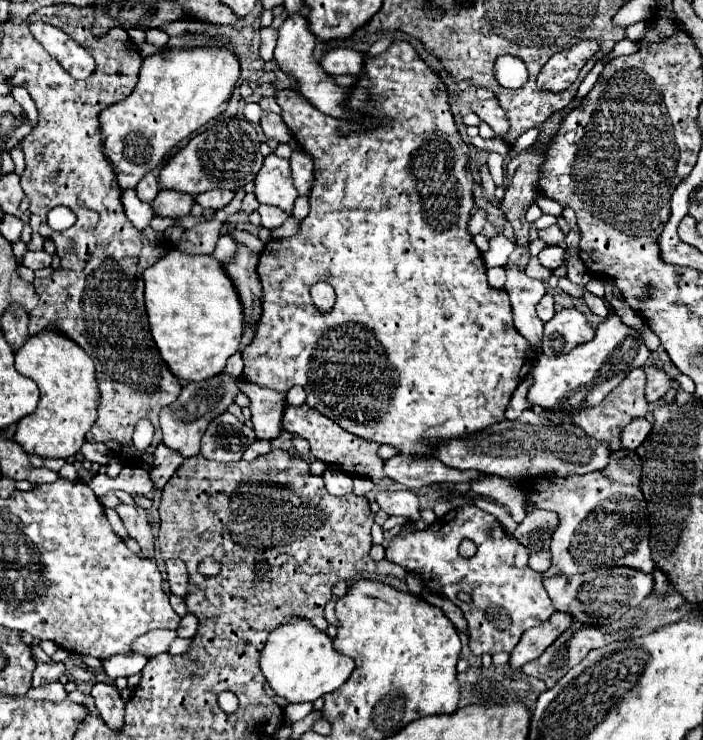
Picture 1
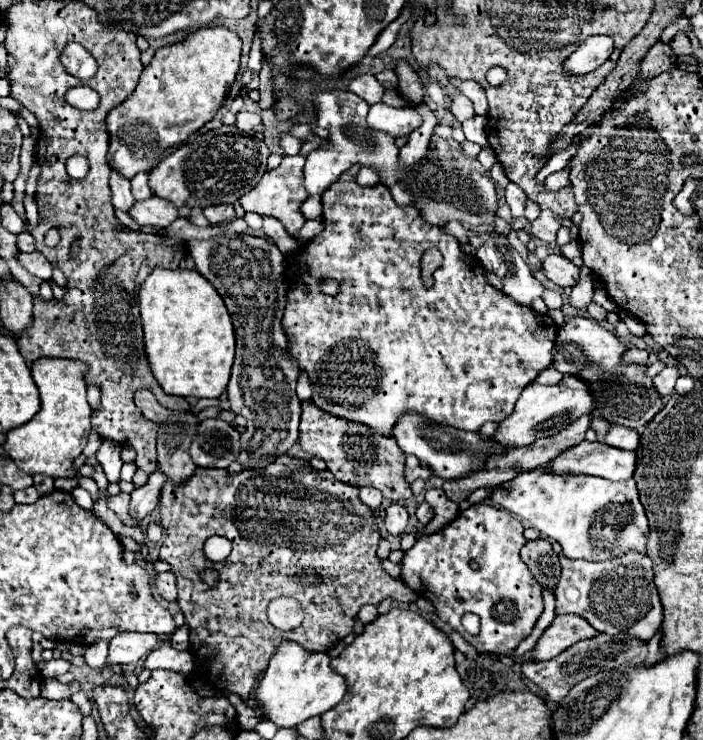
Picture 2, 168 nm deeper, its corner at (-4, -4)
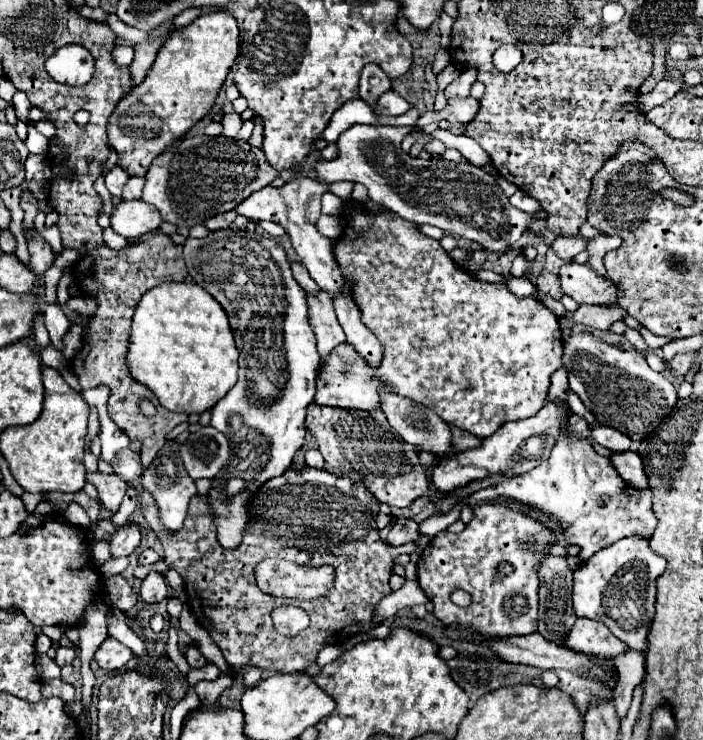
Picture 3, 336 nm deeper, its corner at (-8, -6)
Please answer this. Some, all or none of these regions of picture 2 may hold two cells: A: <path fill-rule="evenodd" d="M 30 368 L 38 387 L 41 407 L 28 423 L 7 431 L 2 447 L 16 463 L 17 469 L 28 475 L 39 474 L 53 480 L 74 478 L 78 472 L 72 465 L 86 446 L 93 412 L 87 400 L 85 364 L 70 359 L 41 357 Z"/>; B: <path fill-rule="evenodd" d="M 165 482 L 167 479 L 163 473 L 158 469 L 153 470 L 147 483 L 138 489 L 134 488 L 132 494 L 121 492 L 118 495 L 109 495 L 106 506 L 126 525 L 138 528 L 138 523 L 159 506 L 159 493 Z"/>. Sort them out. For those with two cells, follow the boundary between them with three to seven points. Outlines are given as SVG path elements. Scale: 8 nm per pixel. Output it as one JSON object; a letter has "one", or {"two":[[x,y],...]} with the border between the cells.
{"A":"one","B":{"two":[[131,494],[128,500],[128,516],[137,523]]}}

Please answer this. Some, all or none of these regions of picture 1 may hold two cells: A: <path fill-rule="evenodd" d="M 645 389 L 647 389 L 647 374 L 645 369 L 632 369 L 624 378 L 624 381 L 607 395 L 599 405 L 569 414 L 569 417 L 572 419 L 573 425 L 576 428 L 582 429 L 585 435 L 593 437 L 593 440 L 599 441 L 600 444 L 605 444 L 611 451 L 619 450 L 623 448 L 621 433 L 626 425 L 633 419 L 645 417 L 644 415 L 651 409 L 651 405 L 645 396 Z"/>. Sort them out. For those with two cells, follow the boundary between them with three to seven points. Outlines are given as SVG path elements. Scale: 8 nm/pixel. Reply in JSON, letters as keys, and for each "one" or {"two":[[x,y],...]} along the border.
{"A":"one"}

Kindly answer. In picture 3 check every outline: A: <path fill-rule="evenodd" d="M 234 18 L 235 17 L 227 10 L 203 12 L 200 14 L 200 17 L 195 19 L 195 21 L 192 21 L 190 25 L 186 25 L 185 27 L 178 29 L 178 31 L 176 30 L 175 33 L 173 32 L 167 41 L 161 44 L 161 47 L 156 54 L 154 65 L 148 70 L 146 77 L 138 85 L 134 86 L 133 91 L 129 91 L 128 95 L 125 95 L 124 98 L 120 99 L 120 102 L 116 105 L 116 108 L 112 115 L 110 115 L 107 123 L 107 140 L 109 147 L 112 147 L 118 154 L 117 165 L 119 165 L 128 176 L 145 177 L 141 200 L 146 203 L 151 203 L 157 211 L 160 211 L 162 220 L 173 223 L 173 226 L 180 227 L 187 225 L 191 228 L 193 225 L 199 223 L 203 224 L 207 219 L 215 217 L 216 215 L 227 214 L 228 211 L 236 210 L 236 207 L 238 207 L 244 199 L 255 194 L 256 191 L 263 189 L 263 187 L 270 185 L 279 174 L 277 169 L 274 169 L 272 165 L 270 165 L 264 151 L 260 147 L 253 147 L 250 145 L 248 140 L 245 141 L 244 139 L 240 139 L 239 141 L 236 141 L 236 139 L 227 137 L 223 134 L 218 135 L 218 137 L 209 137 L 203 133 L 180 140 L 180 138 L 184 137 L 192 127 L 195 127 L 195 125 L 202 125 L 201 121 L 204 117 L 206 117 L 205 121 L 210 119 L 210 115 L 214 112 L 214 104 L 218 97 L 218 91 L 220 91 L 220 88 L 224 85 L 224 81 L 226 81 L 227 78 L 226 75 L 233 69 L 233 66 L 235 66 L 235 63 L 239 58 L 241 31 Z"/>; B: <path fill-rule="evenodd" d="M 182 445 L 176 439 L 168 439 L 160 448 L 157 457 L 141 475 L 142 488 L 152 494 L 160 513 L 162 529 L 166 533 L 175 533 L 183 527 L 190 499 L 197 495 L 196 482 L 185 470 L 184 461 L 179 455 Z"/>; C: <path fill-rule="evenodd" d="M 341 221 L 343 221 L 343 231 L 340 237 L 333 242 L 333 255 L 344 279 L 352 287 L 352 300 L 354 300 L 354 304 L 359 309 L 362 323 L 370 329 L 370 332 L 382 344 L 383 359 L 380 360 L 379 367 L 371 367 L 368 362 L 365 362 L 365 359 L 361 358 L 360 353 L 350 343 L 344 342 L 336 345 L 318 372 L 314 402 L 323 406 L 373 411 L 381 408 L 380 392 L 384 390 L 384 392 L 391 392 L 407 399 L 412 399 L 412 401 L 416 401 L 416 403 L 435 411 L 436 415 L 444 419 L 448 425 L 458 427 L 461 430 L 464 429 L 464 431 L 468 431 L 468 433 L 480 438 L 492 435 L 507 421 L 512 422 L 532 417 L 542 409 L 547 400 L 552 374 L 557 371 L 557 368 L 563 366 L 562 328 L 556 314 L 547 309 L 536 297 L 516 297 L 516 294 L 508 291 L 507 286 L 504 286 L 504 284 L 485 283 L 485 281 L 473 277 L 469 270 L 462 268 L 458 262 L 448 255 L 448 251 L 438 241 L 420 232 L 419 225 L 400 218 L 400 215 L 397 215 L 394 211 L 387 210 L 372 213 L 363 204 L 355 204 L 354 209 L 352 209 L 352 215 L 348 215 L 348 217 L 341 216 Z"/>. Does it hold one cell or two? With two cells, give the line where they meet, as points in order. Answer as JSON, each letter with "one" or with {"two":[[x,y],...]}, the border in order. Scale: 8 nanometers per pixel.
{"A":{"two":[[179,141],[165,149],[149,165],[145,176]]},"B":"one","C":"one"}

